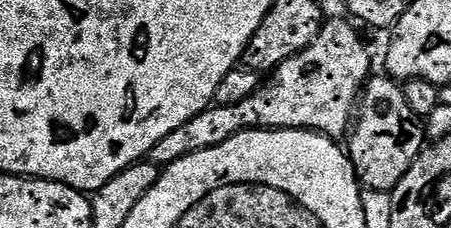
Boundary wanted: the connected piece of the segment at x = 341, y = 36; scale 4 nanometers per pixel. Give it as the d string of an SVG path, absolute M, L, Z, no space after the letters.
M349 19L326 20L315 43L311 43L311 47L307 47L299 55L291 55L291 59L287 59L278 69L273 70L271 76L266 80L270 80L266 85L265 82L258 84L257 89L251 95L247 95L242 102L235 106L214 104L199 115L195 115L195 119L187 119L187 123L183 123L183 127L171 131L171 135L159 139L159 143L155 143L155 147L151 147L148 160L158 167L164 167L187 155L195 155L199 151L215 147L219 143L231 139L236 133L244 133L247 129L312 129L314 133L321 133L325 137L344 138L354 124L359 98L362 96L365 82L371 76L369 49L352 24L357 26Z

